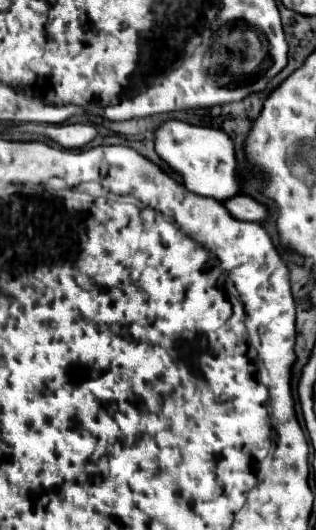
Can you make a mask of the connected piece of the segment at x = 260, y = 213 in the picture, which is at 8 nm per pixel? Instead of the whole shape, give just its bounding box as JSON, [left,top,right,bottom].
[222,195,266,221]

